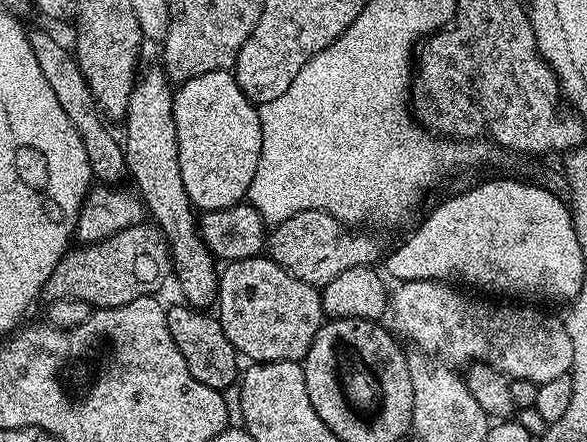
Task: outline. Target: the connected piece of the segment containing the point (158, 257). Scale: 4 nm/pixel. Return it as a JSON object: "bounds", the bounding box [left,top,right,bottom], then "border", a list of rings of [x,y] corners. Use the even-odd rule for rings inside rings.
{"bounds":[43,222,171,309],"border":[[[142,222],[127,230],[119,230],[119,234],[111,234],[106,240],[70,247],[59,266],[51,270],[51,278],[47,278],[43,296],[49,302],[59,298],[79,298],[92,304],[94,309],[118,308],[127,302],[135,302],[135,298],[154,295],[158,291],[156,288],[164,282],[165,275],[170,275],[170,272],[171,257],[165,235],[152,223]]]}

